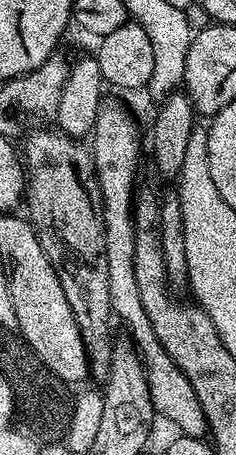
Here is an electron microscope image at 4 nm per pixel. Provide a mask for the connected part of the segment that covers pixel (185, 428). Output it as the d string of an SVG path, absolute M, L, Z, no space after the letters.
M104 101L98 110L94 130L91 135L91 153L95 166L95 177L99 184L100 200L103 203L103 225L105 226L105 258L109 262L109 302L112 313L127 323L130 339L137 345L143 357L143 369L147 371L149 382L149 398L153 398L153 406L160 417L163 416L171 424L179 427L184 436L208 435L205 410L201 410L201 402L197 402L197 394L193 391L189 378L181 374L181 366L169 358L165 346L153 334L153 326L145 314L145 306L141 306L141 294L137 290L137 274L133 266L135 253L135 218L133 203L135 197L135 178L139 164L139 130L134 118L126 108L117 103Z

